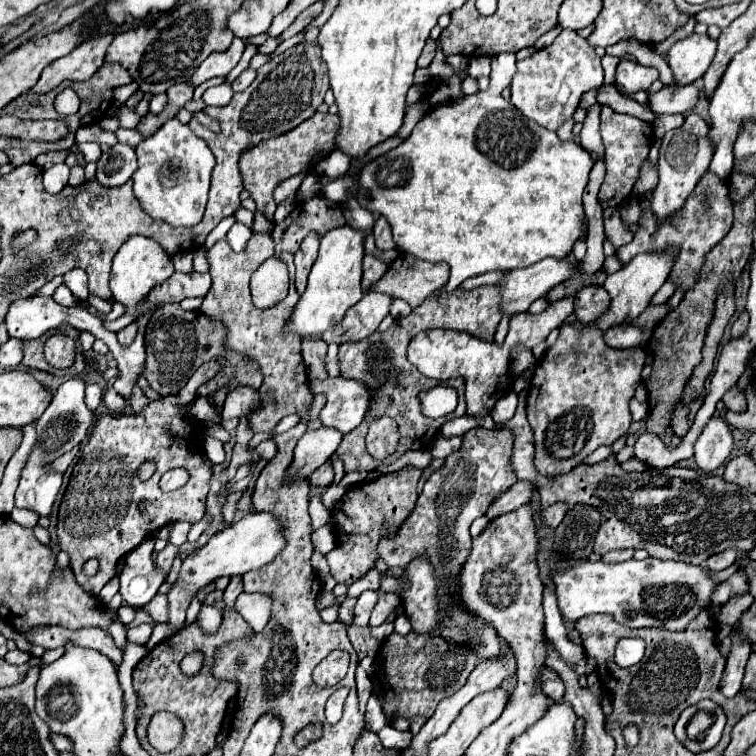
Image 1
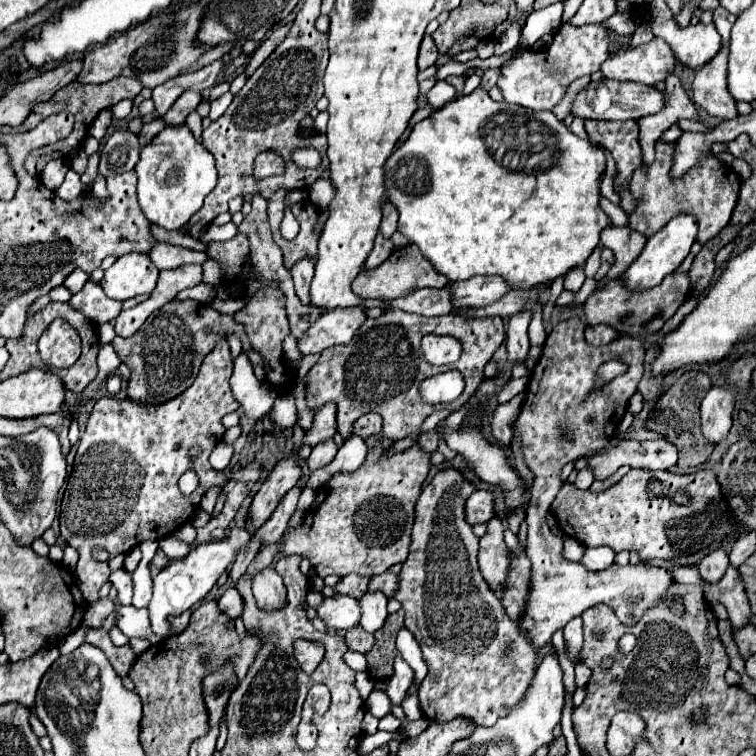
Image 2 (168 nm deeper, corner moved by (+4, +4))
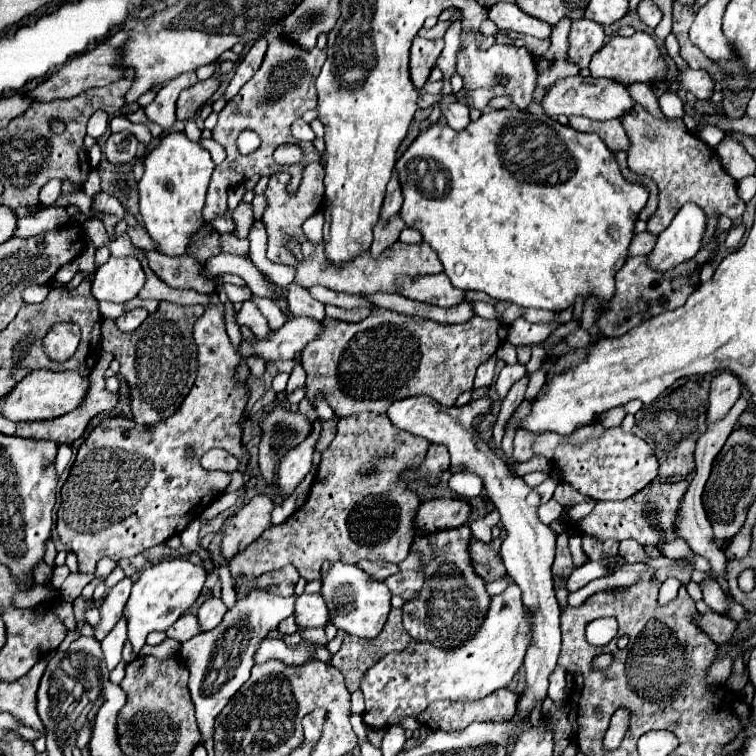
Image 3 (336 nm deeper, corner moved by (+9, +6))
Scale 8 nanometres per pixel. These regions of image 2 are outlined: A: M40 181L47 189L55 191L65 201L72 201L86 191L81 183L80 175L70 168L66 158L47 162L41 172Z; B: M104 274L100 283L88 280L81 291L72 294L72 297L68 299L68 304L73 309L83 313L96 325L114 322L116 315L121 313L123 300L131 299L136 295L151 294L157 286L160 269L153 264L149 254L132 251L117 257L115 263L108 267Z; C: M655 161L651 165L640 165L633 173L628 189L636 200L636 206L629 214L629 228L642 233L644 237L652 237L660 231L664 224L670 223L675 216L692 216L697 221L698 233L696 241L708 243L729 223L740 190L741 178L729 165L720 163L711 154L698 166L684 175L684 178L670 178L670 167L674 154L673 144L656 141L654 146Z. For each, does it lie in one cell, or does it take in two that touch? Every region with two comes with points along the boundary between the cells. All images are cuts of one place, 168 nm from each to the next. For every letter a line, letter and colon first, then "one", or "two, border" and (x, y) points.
A: two, border (70, 168), (65, 173), (56, 192)
B: two, border (100, 283), (102, 290), (109, 297), (118, 299), (121, 302)
C: one

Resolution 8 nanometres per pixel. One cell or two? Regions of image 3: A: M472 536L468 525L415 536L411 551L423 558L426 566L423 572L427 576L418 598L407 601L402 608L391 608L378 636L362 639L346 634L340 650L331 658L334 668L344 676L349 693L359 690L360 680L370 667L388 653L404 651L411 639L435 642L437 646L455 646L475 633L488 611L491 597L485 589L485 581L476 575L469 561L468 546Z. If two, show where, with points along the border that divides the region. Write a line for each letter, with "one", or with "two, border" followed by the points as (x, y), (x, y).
A: two, border (401, 608), (402, 625), (411, 638)

